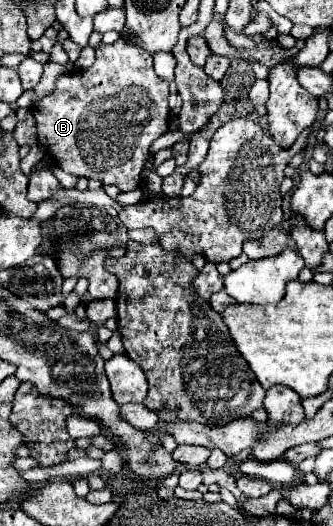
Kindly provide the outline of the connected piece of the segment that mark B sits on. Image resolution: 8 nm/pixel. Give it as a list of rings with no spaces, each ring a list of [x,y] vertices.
[[[119,39],[113,45],[99,43],[97,59],[89,69],[65,73],[57,77],[55,91],[45,95],[33,105],[33,117],[37,125],[37,141],[51,153],[57,165],[73,175],[99,179],[105,185],[111,183],[119,191],[131,191],[141,185],[141,171],[149,155],[151,143],[167,131],[169,123],[169,81],[161,79],[153,71],[153,57],[127,39]]]

